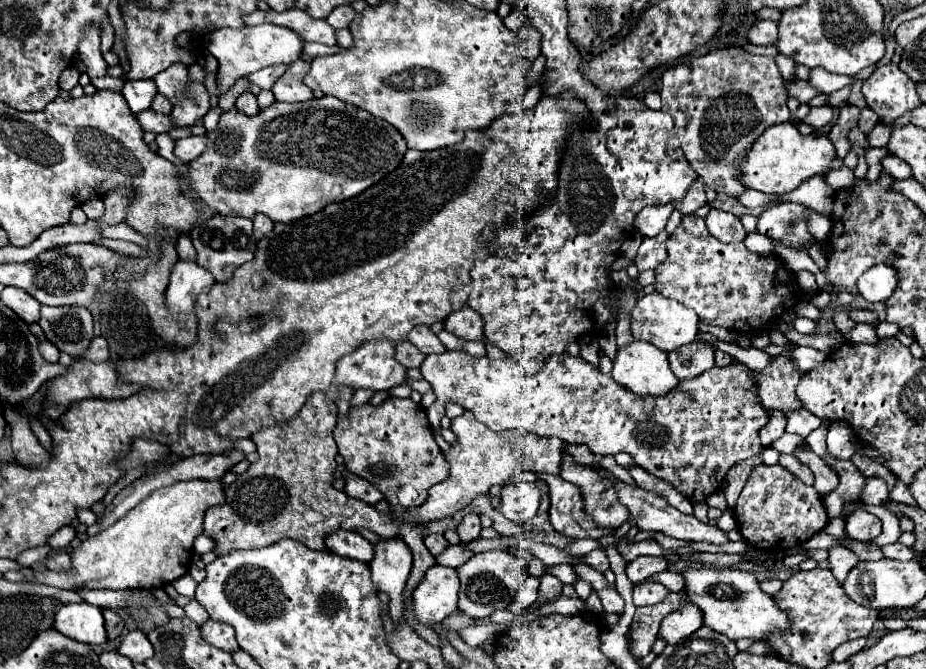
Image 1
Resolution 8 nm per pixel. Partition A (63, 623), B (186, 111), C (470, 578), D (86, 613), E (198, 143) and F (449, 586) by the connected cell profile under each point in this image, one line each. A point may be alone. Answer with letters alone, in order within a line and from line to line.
A D
B
C
E
F

